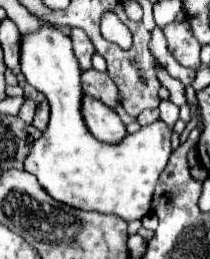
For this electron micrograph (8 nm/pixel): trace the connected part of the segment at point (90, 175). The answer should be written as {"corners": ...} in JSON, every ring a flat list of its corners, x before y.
{"corners":[[50,24,40,26,34,32,20,36,20,70,30,86,40,90,46,100,50,102,50,124,48,130,32,144,30,154,24,160,24,170,34,174,38,178,38,184,58,202,74,206,78,210,94,210,102,214,116,214,120,218,136,220,144,218,152,208,152,194,158,182,158,176,168,164,170,158,170,136,172,128,166,126,162,120,140,128,136,134,126,136,118,144,109,144,96,140,88,128,82,122,80,116,80,100,82,100,82,88,80,88,80,66,72,52,70,38]]}

